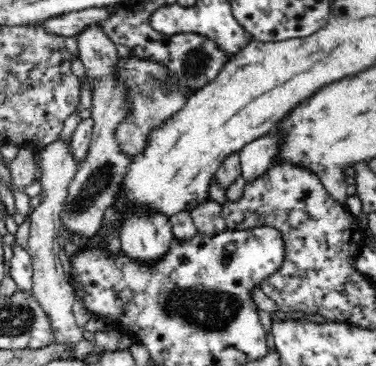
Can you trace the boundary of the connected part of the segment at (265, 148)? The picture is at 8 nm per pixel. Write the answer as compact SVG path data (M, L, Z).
M262 136L238 150L241 176L247 183L259 179L274 165L279 136Z

